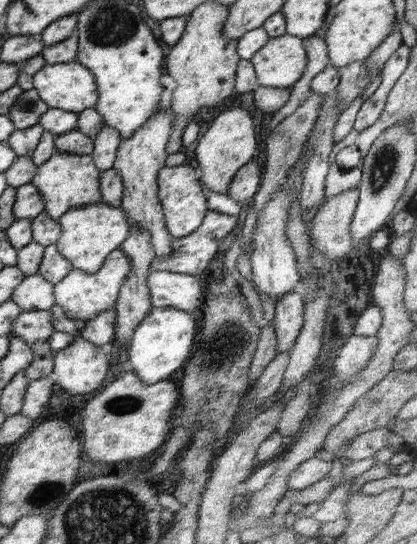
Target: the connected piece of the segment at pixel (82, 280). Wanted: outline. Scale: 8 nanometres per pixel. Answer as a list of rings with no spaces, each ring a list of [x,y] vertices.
[[[120,248],[109,253],[100,269],[93,274],[72,268],[60,283],[54,284],[55,305],[59,305],[63,315],[67,315],[70,319],[81,319],[87,322],[97,313],[114,307],[115,299],[129,271],[129,257]]]

